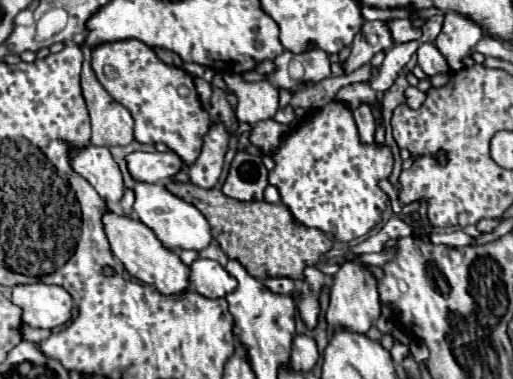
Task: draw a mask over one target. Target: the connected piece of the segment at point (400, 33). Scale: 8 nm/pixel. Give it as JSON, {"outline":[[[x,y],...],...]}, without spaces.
{"outline":[[[389,19],[385,25],[395,43],[407,43],[407,41],[421,37],[421,31],[415,29],[409,19]]]}

